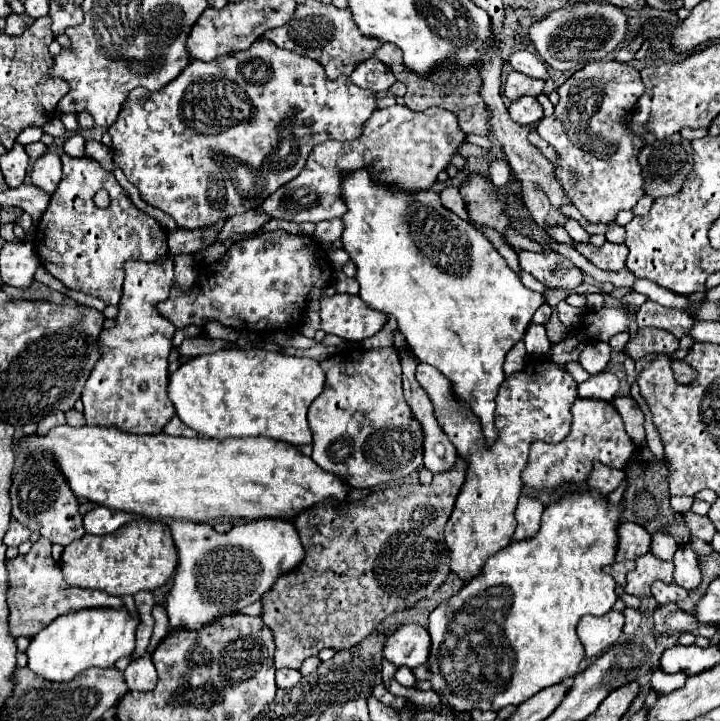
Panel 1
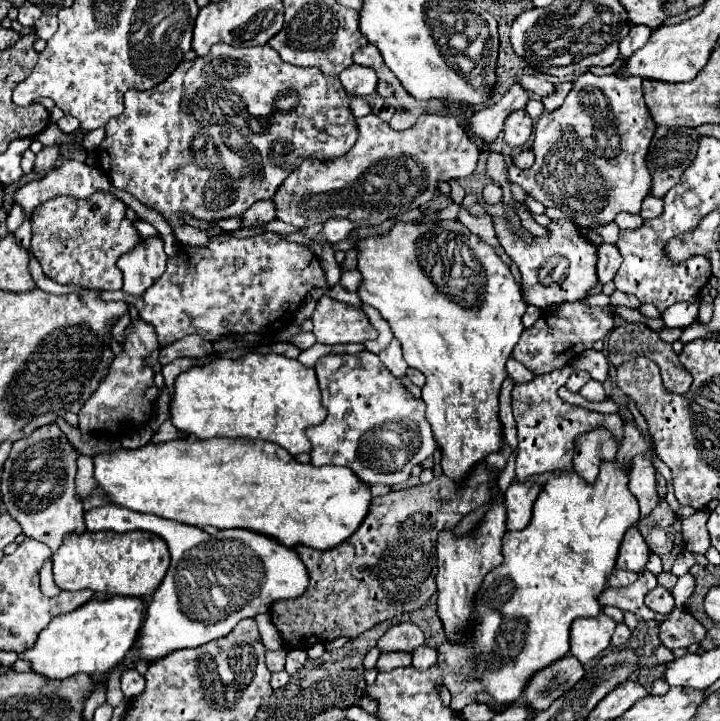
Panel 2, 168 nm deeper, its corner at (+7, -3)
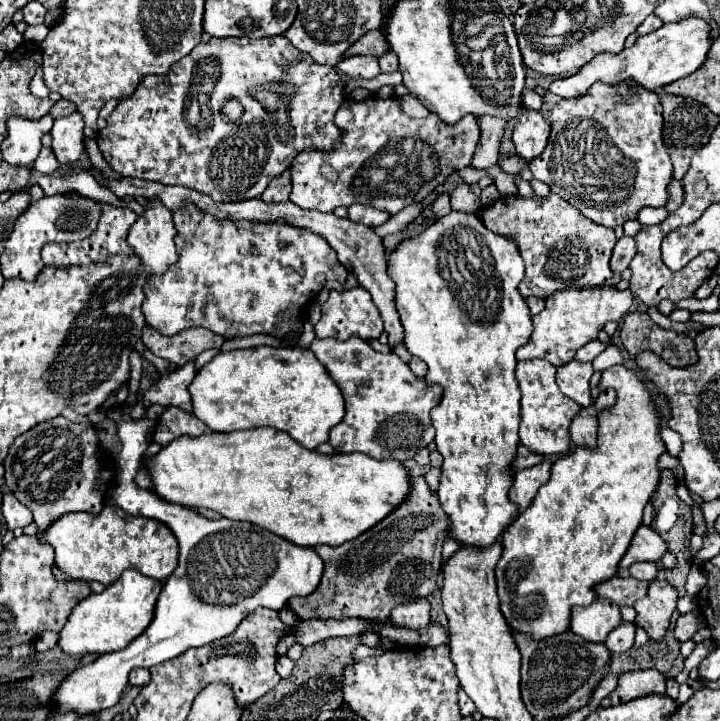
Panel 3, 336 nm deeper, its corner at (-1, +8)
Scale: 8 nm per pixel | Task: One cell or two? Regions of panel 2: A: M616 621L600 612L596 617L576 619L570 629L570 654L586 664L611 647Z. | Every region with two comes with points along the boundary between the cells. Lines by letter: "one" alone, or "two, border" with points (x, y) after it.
A: one

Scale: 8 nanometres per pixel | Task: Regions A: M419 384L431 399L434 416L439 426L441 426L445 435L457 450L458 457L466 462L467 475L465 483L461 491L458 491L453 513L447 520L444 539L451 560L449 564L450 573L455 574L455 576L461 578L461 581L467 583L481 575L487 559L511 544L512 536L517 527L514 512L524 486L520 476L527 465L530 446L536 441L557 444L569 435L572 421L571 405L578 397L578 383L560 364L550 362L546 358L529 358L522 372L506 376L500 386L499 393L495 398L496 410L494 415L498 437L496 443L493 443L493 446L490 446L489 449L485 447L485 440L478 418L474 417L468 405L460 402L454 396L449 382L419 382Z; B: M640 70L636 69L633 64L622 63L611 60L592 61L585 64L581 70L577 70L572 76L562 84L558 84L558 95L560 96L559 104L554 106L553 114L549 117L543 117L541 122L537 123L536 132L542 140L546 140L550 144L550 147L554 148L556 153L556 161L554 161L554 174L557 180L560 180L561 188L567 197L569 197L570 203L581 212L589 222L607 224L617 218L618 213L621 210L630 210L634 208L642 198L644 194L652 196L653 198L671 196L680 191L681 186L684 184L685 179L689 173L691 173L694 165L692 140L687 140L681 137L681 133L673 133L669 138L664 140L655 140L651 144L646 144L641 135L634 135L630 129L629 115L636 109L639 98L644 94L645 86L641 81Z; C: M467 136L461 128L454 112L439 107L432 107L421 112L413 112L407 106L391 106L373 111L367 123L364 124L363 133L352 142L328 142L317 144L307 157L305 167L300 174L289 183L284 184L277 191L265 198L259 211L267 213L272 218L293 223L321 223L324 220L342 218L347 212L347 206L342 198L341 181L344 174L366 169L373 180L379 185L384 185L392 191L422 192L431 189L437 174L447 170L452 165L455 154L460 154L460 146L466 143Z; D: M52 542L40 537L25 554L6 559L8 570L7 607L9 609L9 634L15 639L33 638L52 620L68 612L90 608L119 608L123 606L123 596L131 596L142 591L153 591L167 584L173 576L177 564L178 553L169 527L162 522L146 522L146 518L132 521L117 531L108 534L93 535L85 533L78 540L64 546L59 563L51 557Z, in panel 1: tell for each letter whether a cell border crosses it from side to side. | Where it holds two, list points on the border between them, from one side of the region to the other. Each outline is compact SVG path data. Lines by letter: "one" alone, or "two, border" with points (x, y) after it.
A: one
B: two, border (646, 145), (637, 156), (644, 180), (643, 188), (645, 193)
C: one
D: two, border (59, 562), (61, 577), (68, 585), (102, 590), (120, 597)

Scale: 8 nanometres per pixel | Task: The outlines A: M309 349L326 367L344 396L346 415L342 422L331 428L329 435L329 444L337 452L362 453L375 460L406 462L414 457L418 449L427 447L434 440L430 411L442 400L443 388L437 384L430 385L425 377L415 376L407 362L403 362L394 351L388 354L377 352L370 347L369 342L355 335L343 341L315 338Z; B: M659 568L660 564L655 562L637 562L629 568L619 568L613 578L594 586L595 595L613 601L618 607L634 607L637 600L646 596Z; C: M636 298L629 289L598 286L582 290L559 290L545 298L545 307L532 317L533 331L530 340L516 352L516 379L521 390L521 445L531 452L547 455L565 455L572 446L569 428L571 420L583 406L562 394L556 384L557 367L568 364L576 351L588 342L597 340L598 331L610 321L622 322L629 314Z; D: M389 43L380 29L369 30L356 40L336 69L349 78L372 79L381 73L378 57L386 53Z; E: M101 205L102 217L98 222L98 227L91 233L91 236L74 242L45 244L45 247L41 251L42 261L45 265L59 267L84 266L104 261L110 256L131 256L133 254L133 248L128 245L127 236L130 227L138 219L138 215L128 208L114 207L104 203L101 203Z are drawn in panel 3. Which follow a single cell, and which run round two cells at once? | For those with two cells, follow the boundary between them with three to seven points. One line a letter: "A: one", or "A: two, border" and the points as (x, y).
A: one
B: two, border (617, 575), (630, 576), (648, 583)
C: two, border (517, 361), (542, 358), (557, 366)
D: two, border (344, 58), (351, 55), (368, 54), (373, 55), (377, 59)
E: one

